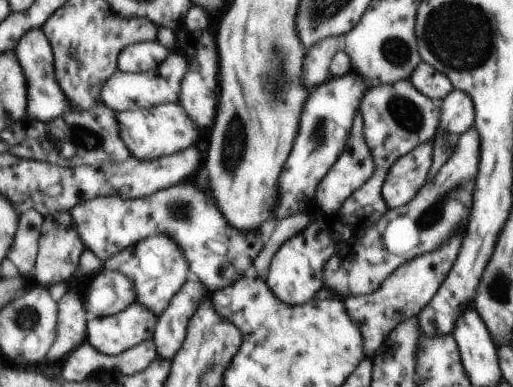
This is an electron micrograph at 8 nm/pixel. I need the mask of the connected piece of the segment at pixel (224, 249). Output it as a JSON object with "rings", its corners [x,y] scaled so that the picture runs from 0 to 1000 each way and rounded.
{"rings":[[[370,468],[347,473],[271,514],[246,514],[222,504],[211,512],[183,512],[140,543],[140,563],[154,607],[168,633],[203,682],[205,674],[255,638],[271,620],[298,605],[331,607],[351,630],[370,682],[372,718],[409,744],[429,749],[456,734],[507,656],[515,625],[511,602],[476,605],[452,589],[429,543],[417,532],[413,512],[382,491]]]}

